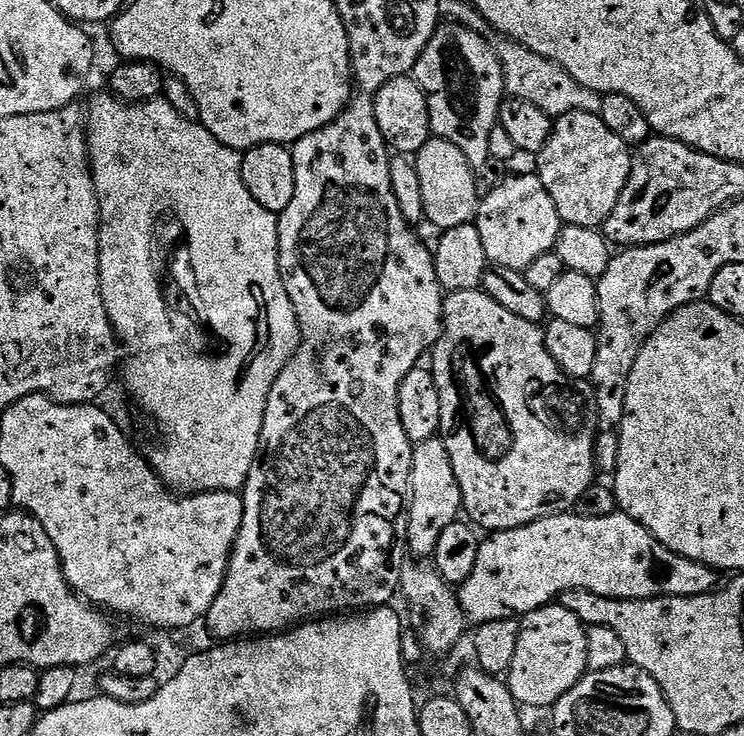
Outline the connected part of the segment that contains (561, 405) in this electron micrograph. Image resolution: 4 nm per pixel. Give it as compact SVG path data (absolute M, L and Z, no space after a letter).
M483 290L449 292L444 297L444 318L440 337L436 340L435 348L431 349L431 356L430 371L438 386L438 398L442 398L442 418L438 436L450 454L450 463L454 465L454 478L458 478L458 486L462 490L463 511L467 519L477 529L491 534L505 532L511 528L524 528L530 522L547 516L571 513L575 509L572 507L587 494L592 479L598 476L596 433L600 427L600 419L591 383L588 380L576 380L560 369L558 362L554 362L550 350L546 350L543 327L534 322L526 322L526 318L518 318L518 314L510 314L510 310L498 306L498 302L494 302L494 298L487 296Z

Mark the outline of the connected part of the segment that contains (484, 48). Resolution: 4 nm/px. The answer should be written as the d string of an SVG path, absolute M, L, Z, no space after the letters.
M442 22L430 38L426 50L422 50L410 75L418 82L418 86L422 86L428 99L433 137L454 142L454 146L466 154L466 162L470 162L472 168L483 170L490 156L490 130L498 126L500 107L506 98L502 62L498 62L498 54L492 45L485 37L466 26Z

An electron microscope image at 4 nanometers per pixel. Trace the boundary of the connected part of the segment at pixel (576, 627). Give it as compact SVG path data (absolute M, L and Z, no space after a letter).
M553 602L523 616L520 620L518 650L506 674L508 689L510 694L514 694L517 705L525 709L551 709L587 671L586 626L573 612Z

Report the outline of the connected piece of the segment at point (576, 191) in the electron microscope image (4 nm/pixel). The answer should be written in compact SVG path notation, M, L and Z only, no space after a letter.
M585 112L555 117L546 146L538 153L538 175L546 194L554 198L564 224L600 228L618 206L618 194L630 178L633 149L602 122L602 118Z

